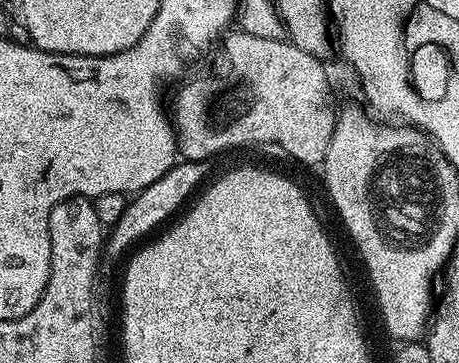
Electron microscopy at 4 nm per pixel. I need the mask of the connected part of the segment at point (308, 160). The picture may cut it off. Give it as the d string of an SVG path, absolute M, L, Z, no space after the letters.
M241 32L227 33L217 50L210 71L195 82L183 81L183 86L174 94L172 125L178 139L179 155L187 162L204 162L213 159L213 154L234 150L237 146L271 142L288 157L306 166L317 167L323 162L336 121L336 110L330 107L330 78L322 67L325 65L308 52L296 48L289 40L260 40Z

